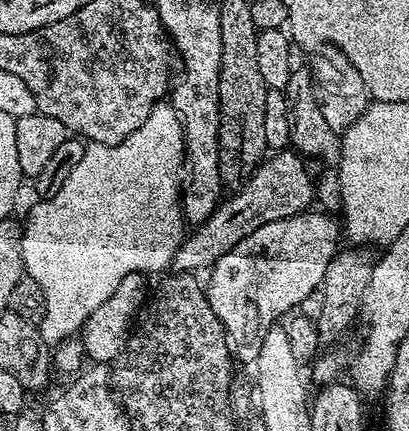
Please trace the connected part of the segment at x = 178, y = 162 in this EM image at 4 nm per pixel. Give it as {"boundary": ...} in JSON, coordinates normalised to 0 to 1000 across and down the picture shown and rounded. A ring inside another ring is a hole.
{"boundary":[[[394,237],[367,255],[357,283],[328,302],[301,325],[296,334],[230,334],[218,332],[200,357],[200,376],[181,385],[181,404],[161,413],[152,441],[127,448],[125,455],[100,462],[100,473],[88,473],[78,483],[78,494],[68,501],[68,513],[56,513],[56,548],[49,561],[51,603],[59,610],[59,629],[93,664],[103,664],[103,682],[112,691],[112,729],[103,745],[103,766],[120,796],[139,798],[169,787],[166,777],[166,733],[176,733],[176,752],[193,752],[200,761],[215,735],[249,701],[259,701],[279,673],[289,671],[298,645],[330,631],[367,636],[367,631],[399,633],[413,619],[430,587],[430,575],[445,555],[440,520],[445,522],[445,392],[452,387],[450,369],[450,297],[440,288],[438,265],[421,253],[418,239]]]}

